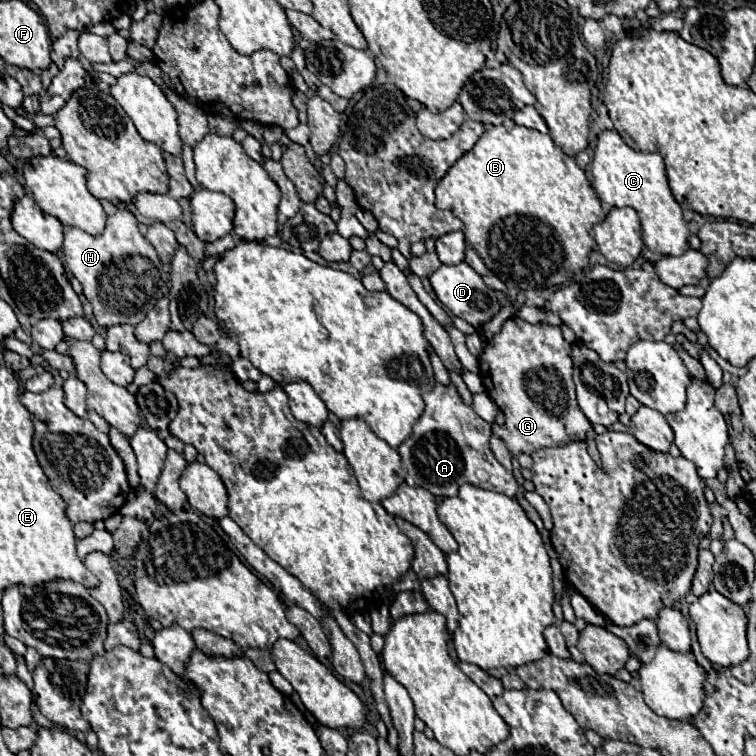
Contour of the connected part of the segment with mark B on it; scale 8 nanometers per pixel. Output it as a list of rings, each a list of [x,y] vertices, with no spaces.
[[[504,125],[498,127],[488,127],[484,131],[484,135],[476,141],[476,145],[464,153],[452,167],[450,171],[444,175],[444,179],[438,183],[436,187],[436,207],[438,209],[448,209],[452,211],[462,223],[464,223],[464,237],[466,241],[478,251],[478,255],[482,257],[482,261],[486,263],[486,267],[498,275],[504,283],[514,283],[518,289],[526,291],[526,289],[546,289],[546,287],[554,287],[554,285],[562,285],[566,283],[576,271],[588,267],[588,255],[594,249],[594,239],[592,239],[592,227],[596,223],[600,223],[606,215],[602,211],[600,199],[596,195],[596,191],[592,189],[588,177],[584,175],[584,171],[574,163],[574,159],[570,155],[566,155],[560,147],[554,145],[554,141],[550,139],[550,135],[544,135],[536,129],[528,129],[528,127],[518,127],[514,125],[512,129],[506,129]]]

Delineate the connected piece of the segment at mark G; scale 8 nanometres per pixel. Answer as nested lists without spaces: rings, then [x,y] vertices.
[[[512,317],[504,323],[502,331],[494,335],[480,355],[480,379],[486,393],[500,407],[506,417],[504,425],[492,423],[492,433],[500,437],[512,455],[534,453],[542,447],[560,447],[570,441],[582,441],[586,433],[592,429],[592,423],[580,411],[572,381],[572,359],[570,359],[570,343],[564,341],[560,327],[552,325],[530,325],[520,317]]]

